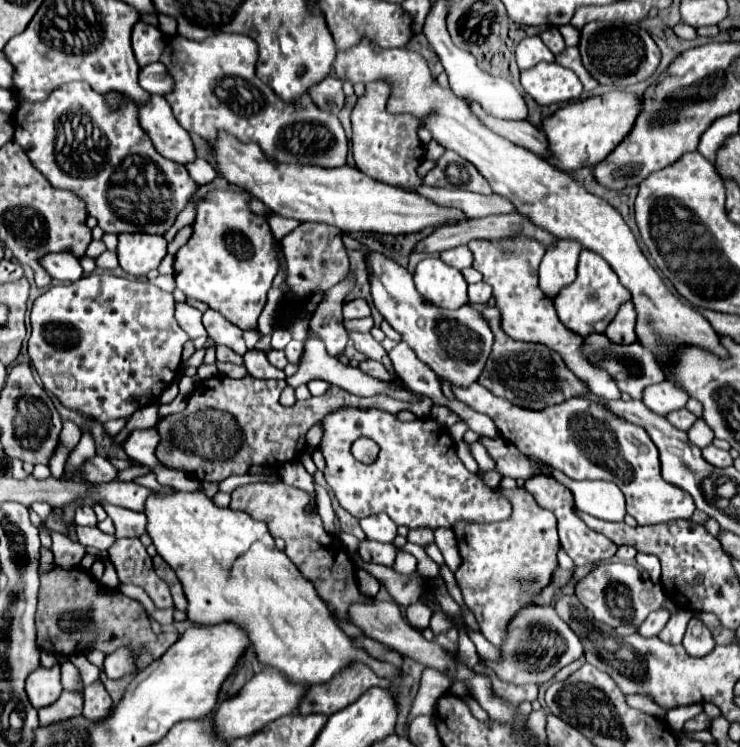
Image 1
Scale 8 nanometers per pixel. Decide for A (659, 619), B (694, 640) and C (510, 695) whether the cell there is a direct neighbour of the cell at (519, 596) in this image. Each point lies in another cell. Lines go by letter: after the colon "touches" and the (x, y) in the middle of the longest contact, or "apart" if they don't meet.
A: apart
B: apart
C: apart

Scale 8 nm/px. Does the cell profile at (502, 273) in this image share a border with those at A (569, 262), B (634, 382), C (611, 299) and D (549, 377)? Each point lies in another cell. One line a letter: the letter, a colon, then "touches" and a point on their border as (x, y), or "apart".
A: touches (537, 276)
B: touches (598, 367)
C: touches (562, 322)
D: touches (544, 346)

